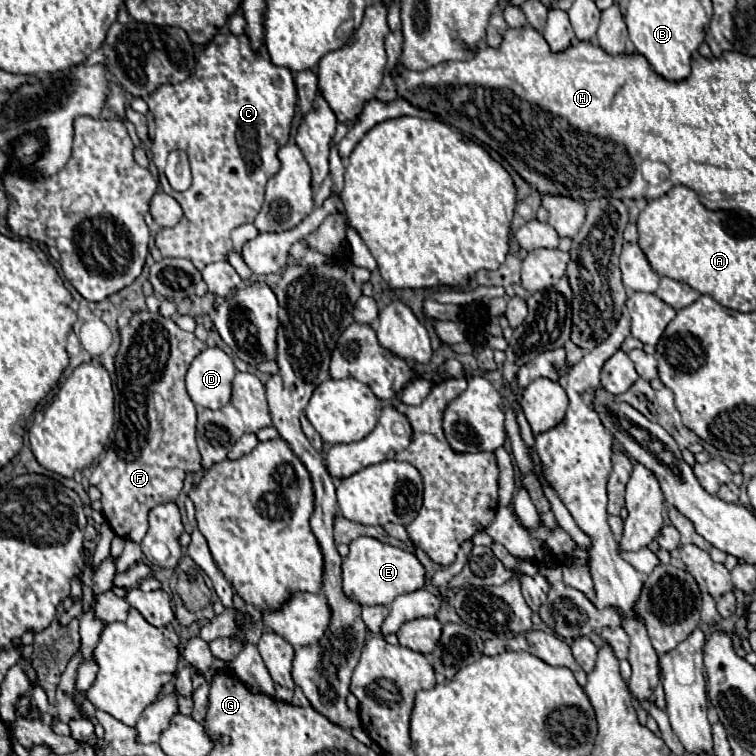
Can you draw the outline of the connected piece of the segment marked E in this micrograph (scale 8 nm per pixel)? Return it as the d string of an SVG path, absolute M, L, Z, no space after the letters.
M358 537L350 543L350 553L342 559L342 589L344 595L362 607L366 605L390 605L398 595L422 589L424 567L414 553L386 545L372 537Z

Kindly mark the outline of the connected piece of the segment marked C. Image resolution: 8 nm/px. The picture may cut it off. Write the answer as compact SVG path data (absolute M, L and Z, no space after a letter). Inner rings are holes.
M218 33L208 47L200 51L194 75L174 85L174 89L170 89L170 85L162 85L150 95L148 107L156 123L156 137L150 147L152 163L158 167L164 193L172 195L184 209L184 219L176 227L156 233L156 247L160 249L162 257L190 259L198 271L202 271L208 263L228 261L228 253L234 251L230 233L236 227L256 219L264 203L266 181L280 169L276 153L288 143L296 101L298 97L292 71L286 67L276 67L268 57L266 47L262 47L260 53L254 53L246 35L236 37L232 33ZM172 149L182 149L190 157L192 185L186 191L174 191L164 175L166 157Z

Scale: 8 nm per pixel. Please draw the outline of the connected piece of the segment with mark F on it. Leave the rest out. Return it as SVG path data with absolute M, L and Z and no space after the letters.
M138 311L126 327L120 329L122 345L116 355L116 375L120 389L120 427L114 443L104 453L102 461L90 473L90 485L102 493L102 513L112 531L134 543L140 543L148 531L148 511L158 503L168 503L182 491L188 473L202 471L202 457L196 447L196 409L184 387L184 375L192 359L206 347L194 333L182 331L172 319L160 313Z

